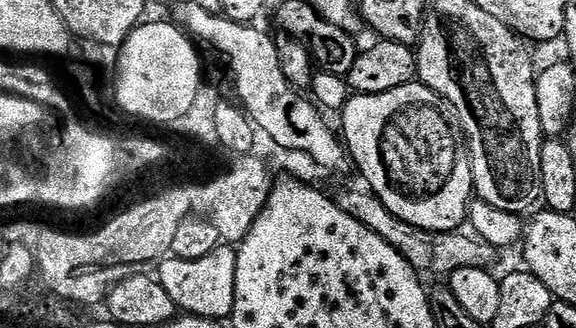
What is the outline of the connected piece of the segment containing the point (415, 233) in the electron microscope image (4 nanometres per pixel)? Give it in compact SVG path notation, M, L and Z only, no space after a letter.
M362 191L346 200L343 199L344 210L351 213L361 224L369 227L376 235L382 236L390 245L395 247L412 267L418 272L430 270L434 274L450 276L460 268L478 268L489 270L495 264L499 247L489 244L484 239L478 239L465 232L432 234L417 226L398 220L376 196Z

